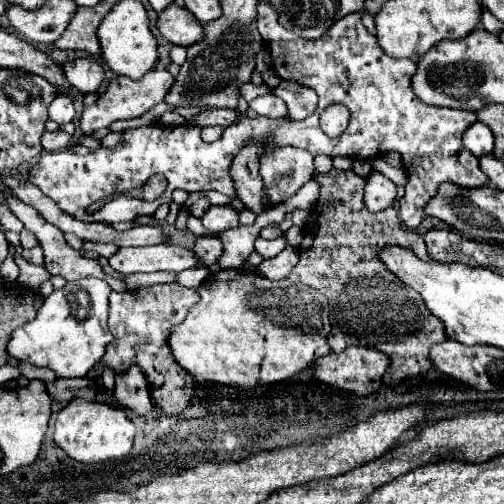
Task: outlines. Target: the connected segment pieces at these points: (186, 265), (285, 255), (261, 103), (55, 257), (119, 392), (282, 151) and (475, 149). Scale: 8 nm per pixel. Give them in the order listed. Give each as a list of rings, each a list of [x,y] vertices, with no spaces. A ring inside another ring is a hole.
[[[151,245],[151,247],[123,247],[111,259],[109,265],[119,273],[153,273],[153,271],[185,271],[201,267],[201,259],[195,251],[179,245]]]
[[[287,245],[277,257],[273,259],[263,259],[263,263],[259,265],[259,273],[265,275],[267,279],[285,279],[293,267],[299,263],[299,249]]]
[[[263,95],[263,97],[257,97],[249,103],[249,107],[257,113],[257,115],[263,115],[263,117],[269,117],[269,119],[283,119],[287,117],[287,107],[285,107],[285,101],[275,97],[275,95]]]
[[[7,197],[7,201],[9,201],[9,209],[13,211],[13,215],[17,215],[17,219],[25,225],[25,229],[29,229],[31,233],[35,233],[35,237],[39,239],[39,243],[41,243],[41,247],[43,247],[43,251],[45,251],[45,267],[47,267],[47,271],[49,271],[51,275],[59,275],[59,277],[63,277],[65,281],[77,281],[77,279],[83,279],[83,277],[97,277],[97,279],[107,281],[107,283],[111,285],[111,289],[115,289],[115,291],[123,291],[123,289],[125,289],[125,285],[123,285],[121,281],[117,281],[115,277],[107,275],[107,273],[101,269],[101,265],[99,265],[97,259],[87,259],[87,257],[83,257],[79,251],[71,249],[71,247],[67,245],[67,241],[63,239],[63,233],[61,233],[55,225],[47,223],[33,207],[25,205],[23,201],[9,199],[9,197]]]
[[[137,363],[129,365],[115,377],[115,399],[119,405],[133,409],[137,415],[149,415],[153,411],[149,381]]]
[[[279,147],[259,159],[259,173],[265,185],[265,205],[277,207],[293,197],[313,177],[313,155],[297,147]]]
[[[477,121],[463,133],[463,145],[475,157],[489,155],[489,153],[493,153],[493,133],[485,123]]]

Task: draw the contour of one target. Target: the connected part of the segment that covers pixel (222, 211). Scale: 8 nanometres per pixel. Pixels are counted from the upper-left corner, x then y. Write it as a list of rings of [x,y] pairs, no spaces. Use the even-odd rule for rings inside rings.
[[[211,205],[207,209],[207,213],[201,217],[201,221],[203,221],[205,229],[209,229],[211,233],[233,229],[239,225],[237,211],[231,209],[229,205]]]

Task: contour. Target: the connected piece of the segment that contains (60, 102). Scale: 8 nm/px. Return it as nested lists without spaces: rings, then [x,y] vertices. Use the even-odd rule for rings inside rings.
[[[59,93],[51,105],[49,105],[49,119],[53,119],[55,123],[69,123],[75,115],[75,109],[73,109],[73,101],[69,95],[65,93]]]

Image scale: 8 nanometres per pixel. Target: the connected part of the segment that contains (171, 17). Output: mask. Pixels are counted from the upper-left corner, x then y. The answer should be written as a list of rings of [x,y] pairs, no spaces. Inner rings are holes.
[[[169,3],[159,13],[157,29],[167,41],[181,47],[201,41],[203,35],[203,25],[199,25],[197,19],[193,19],[193,15],[189,15],[189,11],[185,11],[185,7],[179,7],[177,3]]]

